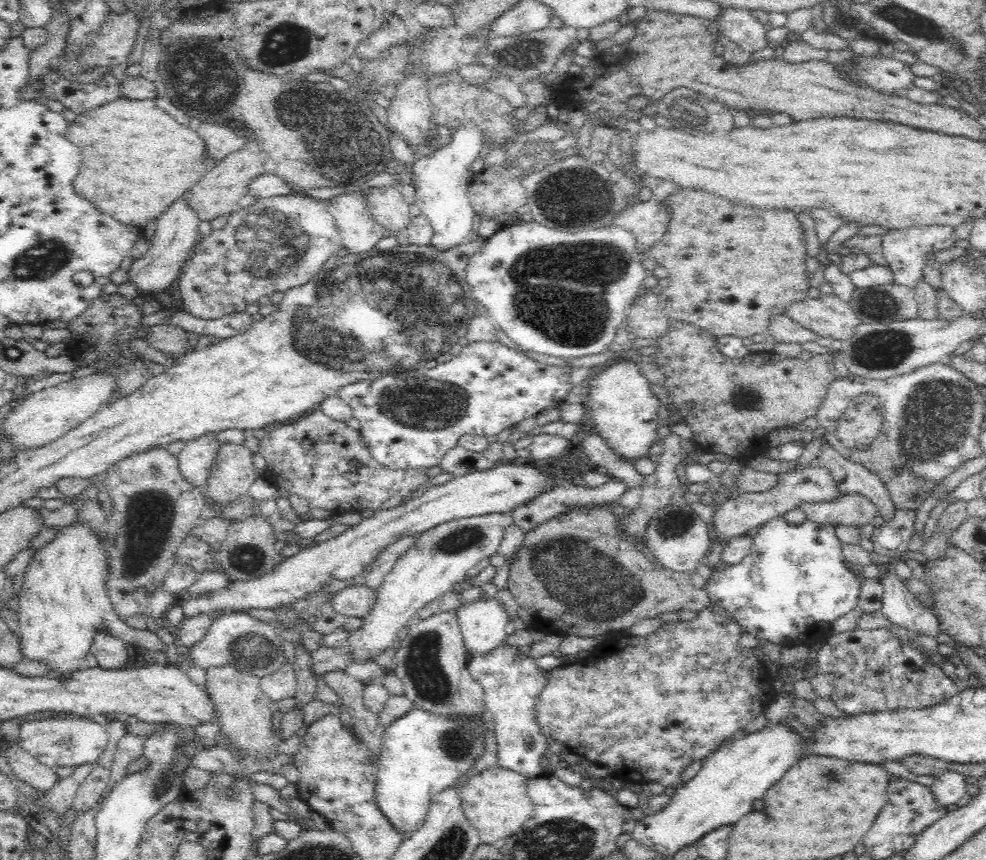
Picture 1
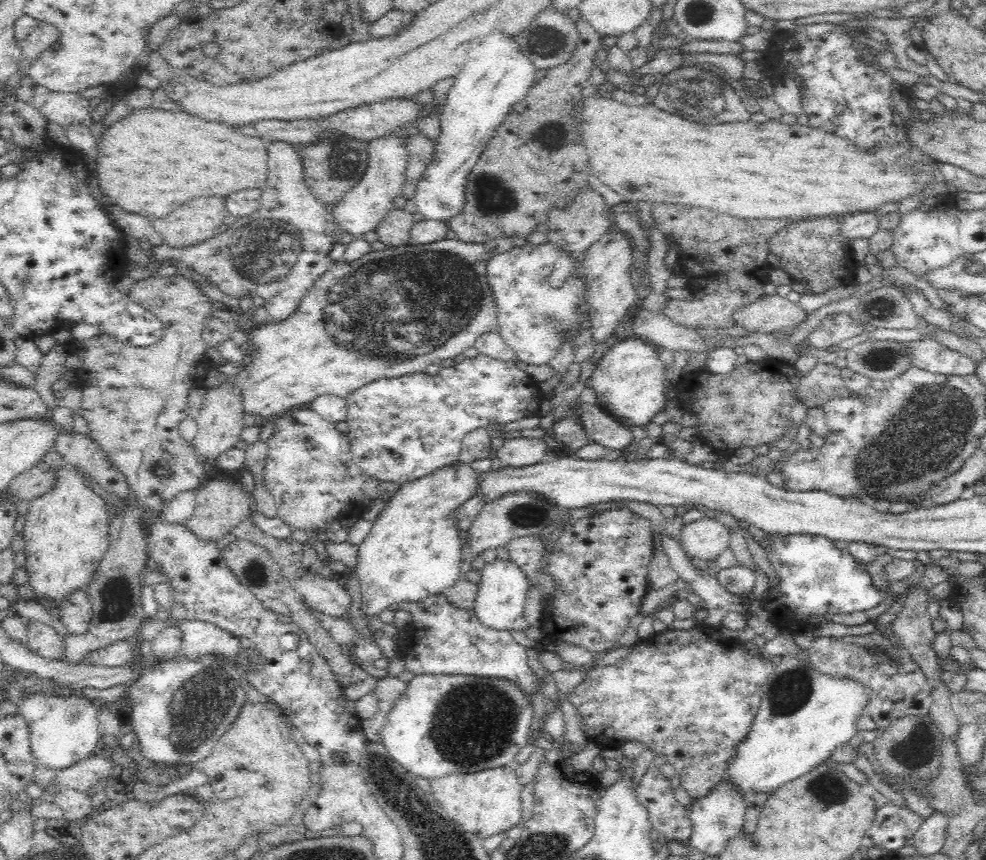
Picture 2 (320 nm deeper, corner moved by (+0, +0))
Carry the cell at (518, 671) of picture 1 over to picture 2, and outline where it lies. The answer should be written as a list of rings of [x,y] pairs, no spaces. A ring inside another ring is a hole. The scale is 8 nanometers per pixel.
[[[444,594],[418,602],[401,602],[397,609],[412,615],[408,636],[414,648],[405,656],[405,669],[415,675],[456,674],[518,683],[528,697],[536,690],[536,676],[526,663],[525,646],[514,641],[507,630],[496,630],[480,623],[474,609],[460,609],[450,604]]]

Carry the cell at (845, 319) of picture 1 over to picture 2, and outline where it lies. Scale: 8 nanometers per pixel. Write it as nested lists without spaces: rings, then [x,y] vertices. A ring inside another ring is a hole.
[[[763,295],[752,304],[732,312],[734,326],[750,333],[768,334],[786,326],[797,326],[808,315],[800,305],[778,295]]]

